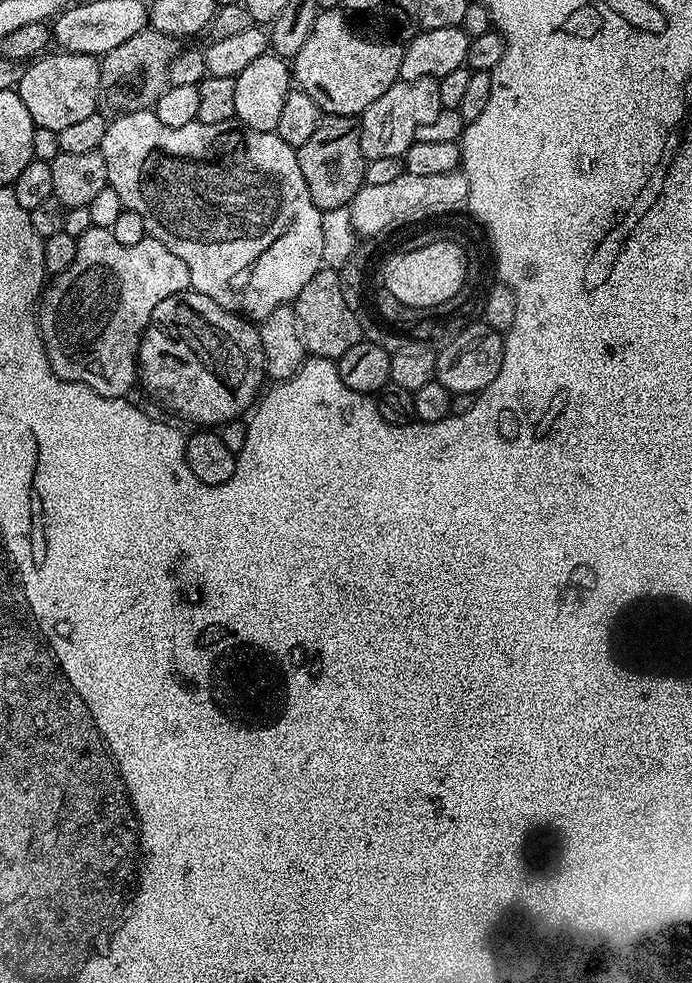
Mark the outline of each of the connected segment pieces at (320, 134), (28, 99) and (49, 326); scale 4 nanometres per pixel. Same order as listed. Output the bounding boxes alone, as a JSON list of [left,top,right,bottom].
[[296,116,366,214],[18,50,100,133],[38,227,190,397]]

